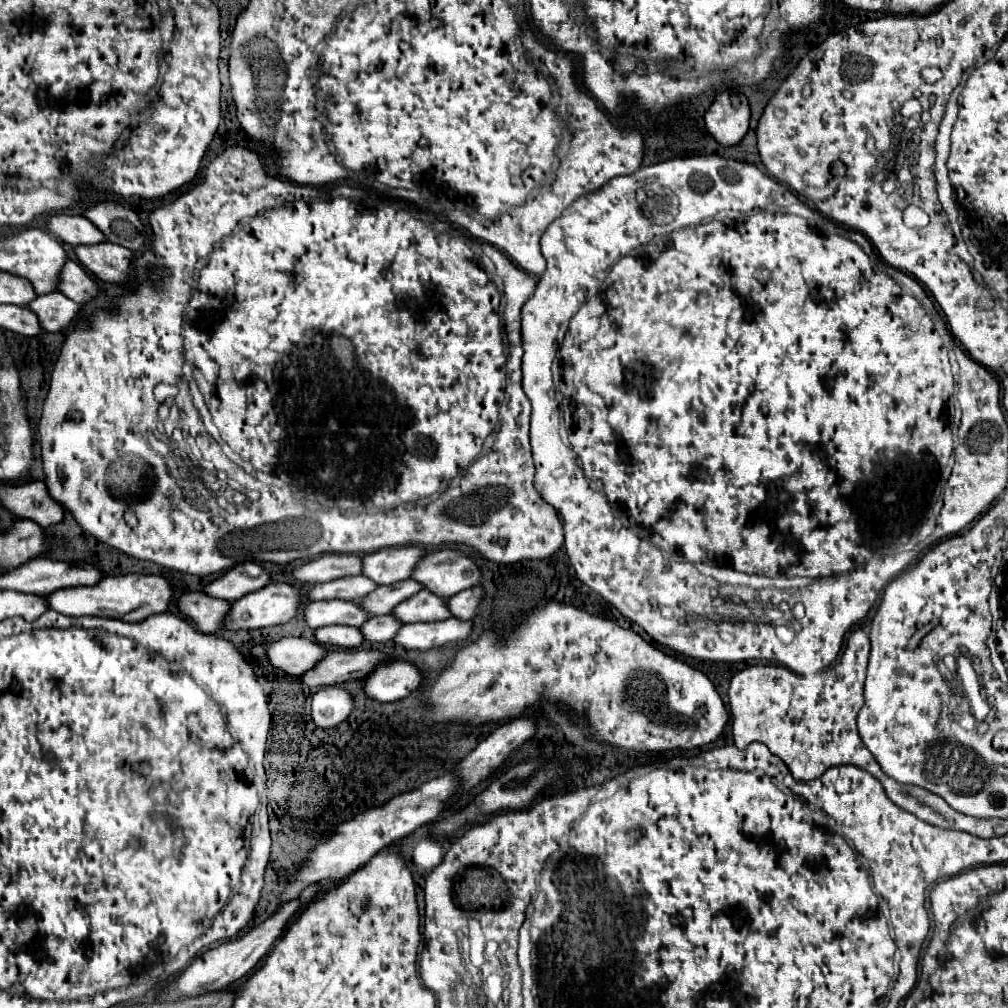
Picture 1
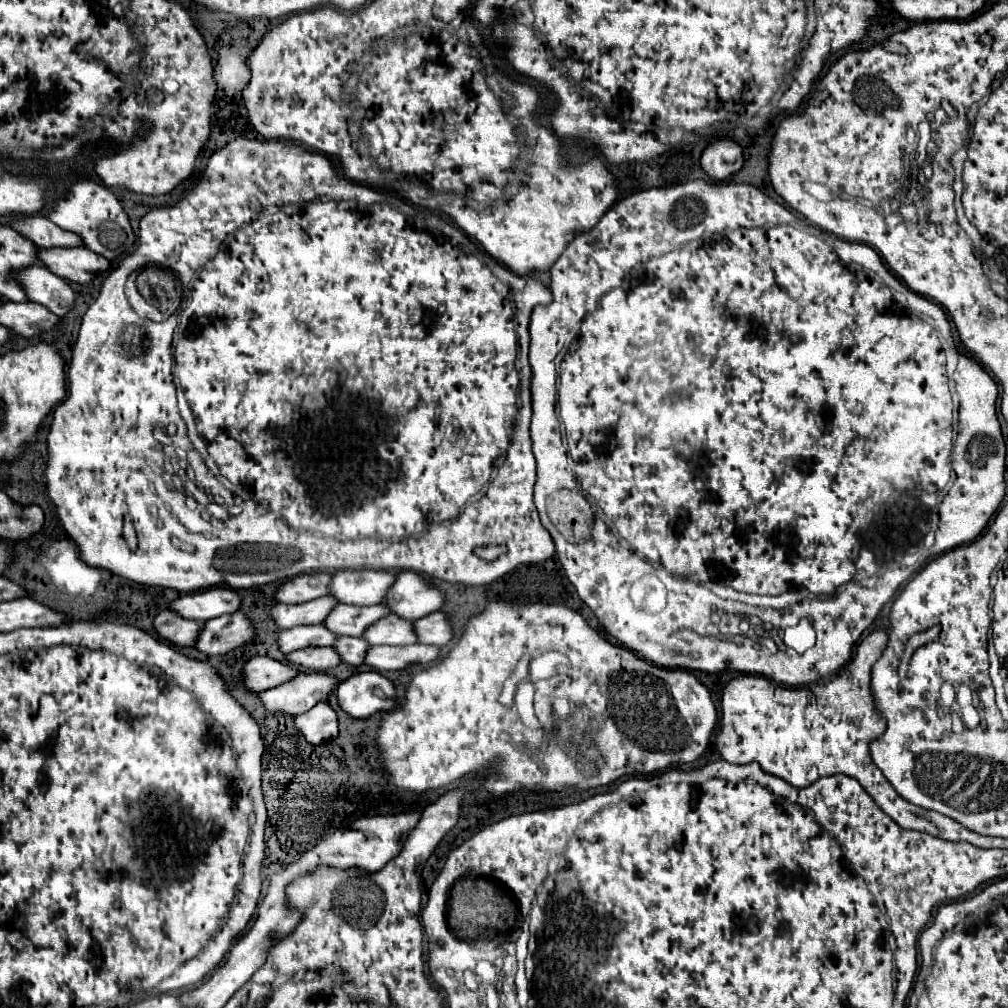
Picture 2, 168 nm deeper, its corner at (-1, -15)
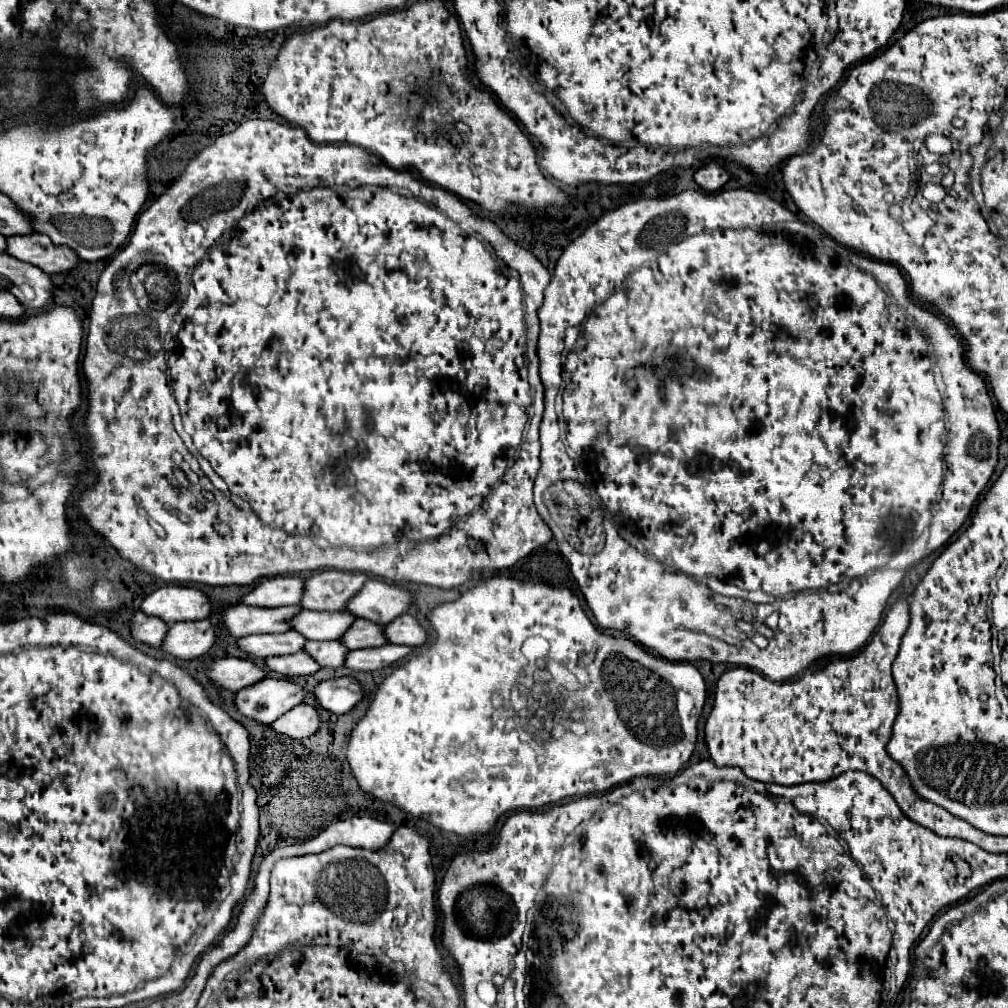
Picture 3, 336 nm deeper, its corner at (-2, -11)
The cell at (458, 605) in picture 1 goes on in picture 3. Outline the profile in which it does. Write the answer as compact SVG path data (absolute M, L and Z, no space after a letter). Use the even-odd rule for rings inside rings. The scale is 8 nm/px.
M407 613L399 615L391 623L383 625L383 635L389 643L395 645L409 645L409 647L419 647L425 643L425 631L423 627Z

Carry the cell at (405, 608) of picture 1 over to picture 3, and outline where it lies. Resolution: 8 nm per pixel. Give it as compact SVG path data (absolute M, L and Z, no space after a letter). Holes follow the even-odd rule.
M357 619L357 623L353 623L345 633L343 637L339 639L349 651L355 651L355 649L365 649L365 647L381 647L387 643L383 631L381 631L381 625L375 625L375 623L369 623L365 619Z

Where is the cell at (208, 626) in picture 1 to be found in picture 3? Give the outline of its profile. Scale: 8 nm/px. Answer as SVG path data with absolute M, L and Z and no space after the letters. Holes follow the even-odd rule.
M135 611L129 621L129 633L137 643L145 643L149 647L159 647L165 633L167 633L167 623L155 617L147 617L141 611Z

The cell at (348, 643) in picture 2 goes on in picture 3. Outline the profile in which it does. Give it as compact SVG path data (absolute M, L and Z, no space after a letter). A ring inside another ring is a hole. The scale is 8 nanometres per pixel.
M307 641L303 645L307 649L307 655L311 655L321 667L341 667L347 655L347 647L343 647L341 641Z

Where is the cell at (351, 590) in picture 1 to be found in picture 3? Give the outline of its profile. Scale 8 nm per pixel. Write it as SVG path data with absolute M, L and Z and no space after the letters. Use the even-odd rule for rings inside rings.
M231 605L223 611L223 627L233 637L245 637L253 633L283 633L289 631L289 619L299 607L249 607Z

